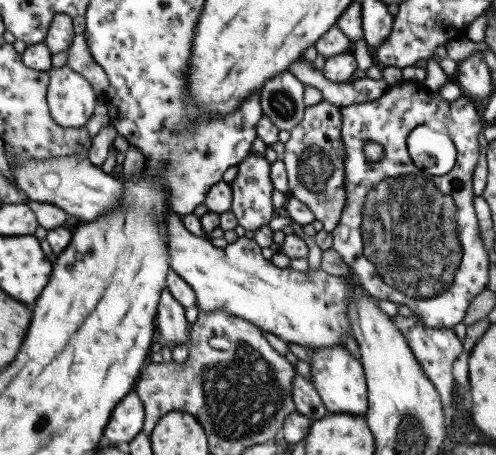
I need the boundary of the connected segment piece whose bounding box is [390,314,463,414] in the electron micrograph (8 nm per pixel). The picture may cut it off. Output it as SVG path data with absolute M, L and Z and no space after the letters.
M400 315L390 316L393 319L394 325L397 330L404 336L404 339L409 345L409 350L413 354L413 358L419 364L419 370L425 373L425 378L429 380L435 390L438 392L442 407L444 408L443 414L447 412L449 404L451 404L451 388L453 388L453 362L457 355L463 352L461 341L457 339L453 333L452 327L439 327L431 328L425 326L421 319L411 315L403 317Z

